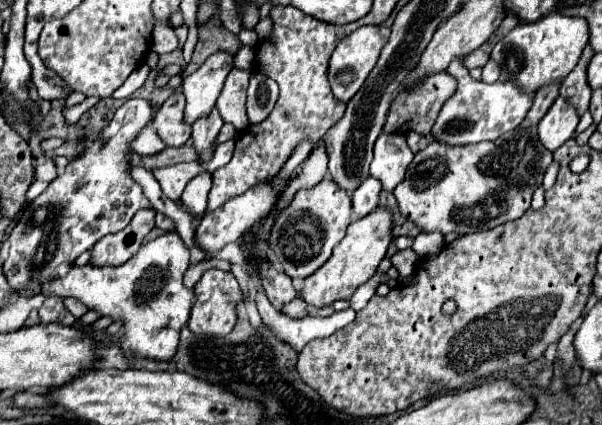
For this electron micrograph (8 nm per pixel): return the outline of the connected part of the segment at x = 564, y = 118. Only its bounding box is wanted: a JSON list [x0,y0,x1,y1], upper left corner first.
[538,98,580,152]

